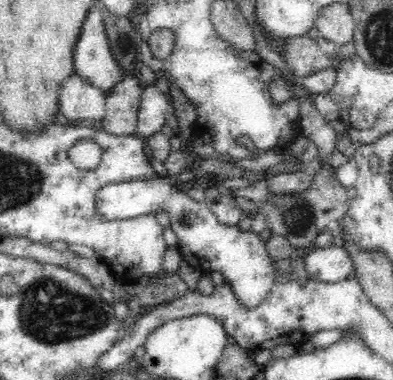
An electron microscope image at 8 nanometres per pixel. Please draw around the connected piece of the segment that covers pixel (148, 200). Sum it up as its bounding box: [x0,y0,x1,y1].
[97,171,275,304]

